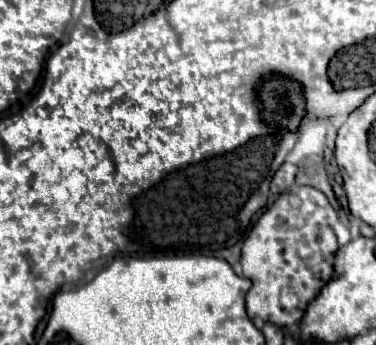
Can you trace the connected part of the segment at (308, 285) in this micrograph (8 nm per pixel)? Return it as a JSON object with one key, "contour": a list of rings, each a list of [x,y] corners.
{"contour":[[[301,186],[295,192],[281,194],[257,220],[251,228],[243,248],[241,248],[241,266],[243,276],[253,282],[247,292],[247,314],[253,322],[271,322],[279,328],[295,326],[307,304],[319,294],[321,286],[333,276],[333,254],[337,250],[337,238],[333,234],[333,224],[337,222],[337,212],[331,208],[325,194],[311,186]]]}

